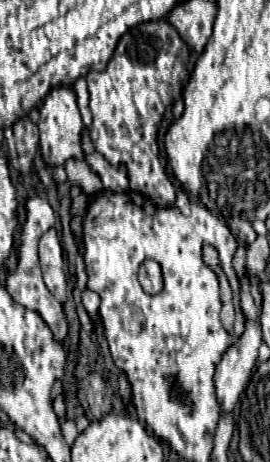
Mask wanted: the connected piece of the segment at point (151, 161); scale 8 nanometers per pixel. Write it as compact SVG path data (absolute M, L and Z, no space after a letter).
M165 20L155 22L143 22L129 32L125 32L119 38L119 46L113 52L113 58L109 60L107 68L103 72L89 72L85 76L87 88L89 88L89 108L93 114L91 122L91 142L95 150L103 156L119 154L121 162L127 166L131 190L151 196L155 204L171 204L175 200L175 188L169 182L163 162L159 158L159 146L157 146L157 126L161 122L161 116L165 108L173 102L173 98L181 92L183 82L187 80L187 60L189 60L189 46L181 40L177 30L167 24Z

